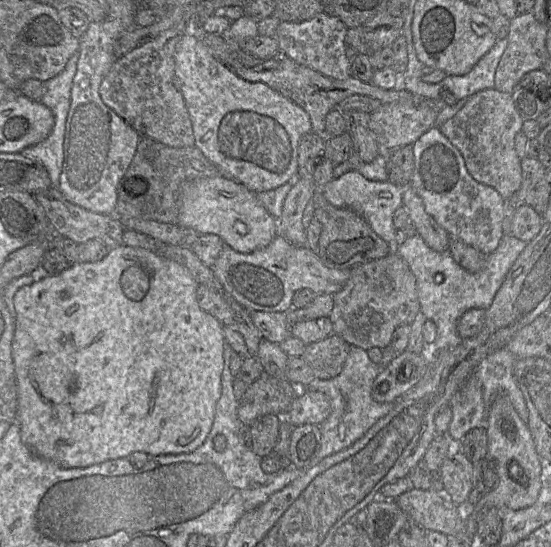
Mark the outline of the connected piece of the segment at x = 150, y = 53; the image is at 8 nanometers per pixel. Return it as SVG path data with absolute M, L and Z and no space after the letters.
M181 21L176 26L160 33L154 40L118 58L104 77L99 89L104 104L131 125L141 137L149 137L175 148L195 146L192 122L184 97L177 89L174 73L176 45L186 33L186 24L187 21Z

